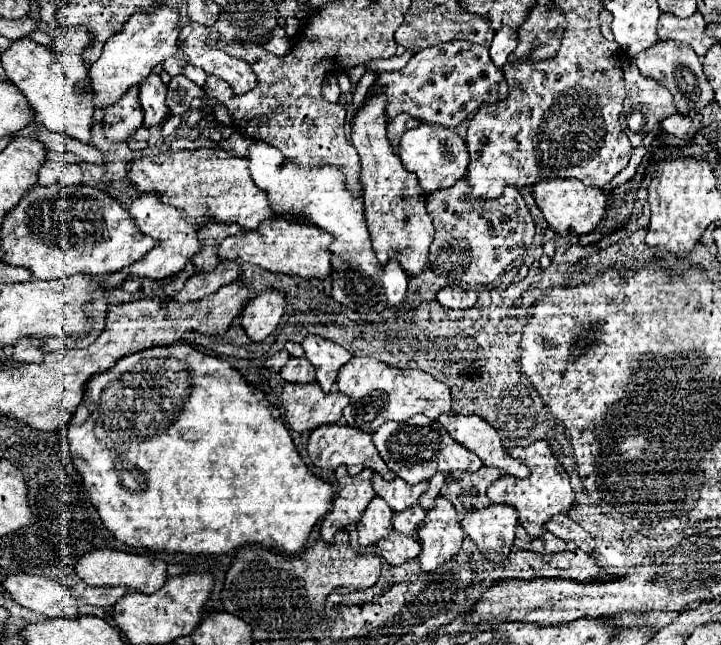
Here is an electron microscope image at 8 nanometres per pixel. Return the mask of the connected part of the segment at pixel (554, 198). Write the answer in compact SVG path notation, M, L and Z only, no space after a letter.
M543 179L533 185L531 193L533 193L535 203L541 209L545 221L549 223L549 227L555 233L559 233L561 237L575 237L575 235L591 233L605 213L607 197L603 195L603 191L595 189L595 187L585 187L581 181Z

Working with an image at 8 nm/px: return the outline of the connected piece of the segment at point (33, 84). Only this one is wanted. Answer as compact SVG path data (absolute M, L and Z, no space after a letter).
M21 37L13 41L9 49L1 51L1 63L7 79L19 87L29 101L29 107L37 111L39 121L47 129L67 133L83 143L89 141L93 121L91 91L79 93L75 87L79 81L87 81L87 65L83 57L75 57L75 53L53 53L49 47L43 47L29 37Z

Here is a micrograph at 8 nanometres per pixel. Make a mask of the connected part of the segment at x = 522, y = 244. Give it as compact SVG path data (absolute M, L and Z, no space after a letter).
M467 177L459 179L453 187L441 189L427 195L427 213L433 217L435 225L435 237L429 247L429 267L435 275L445 275L453 283L473 283L473 285L489 285L499 275L505 273L505 269L533 243L535 225L531 221L529 209L523 201L523 197L507 187L501 197L493 201L473 201L469 197L469 181Z

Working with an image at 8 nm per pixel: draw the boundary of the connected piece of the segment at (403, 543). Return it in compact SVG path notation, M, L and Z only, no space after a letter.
M397 531L389 533L385 539L379 539L377 553L389 563L389 565L401 565L409 559L415 559L419 555L419 541L411 535L399 535Z

